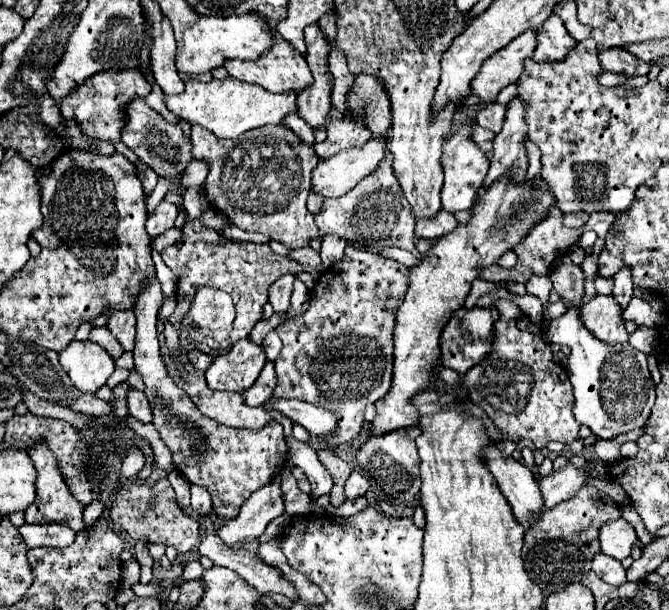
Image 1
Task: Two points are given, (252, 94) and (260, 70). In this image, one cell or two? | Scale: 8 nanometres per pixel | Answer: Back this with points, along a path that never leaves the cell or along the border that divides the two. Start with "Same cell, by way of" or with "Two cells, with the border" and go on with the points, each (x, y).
Two cells, with the border (228, 75), (237, 78), (237, 80), (258, 84), (272, 93), (291, 90), (300, 91)

